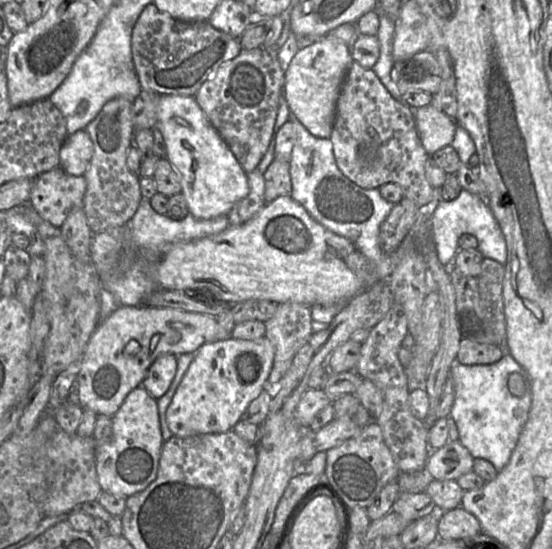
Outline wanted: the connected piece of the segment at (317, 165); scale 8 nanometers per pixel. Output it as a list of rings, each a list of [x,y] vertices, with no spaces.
[[[283,95],[279,101],[277,118],[268,150],[257,169],[264,174],[274,160],[277,133],[287,120],[293,122],[295,130],[294,146],[290,158],[291,197],[327,230],[351,241],[373,267],[373,277],[378,280],[388,280],[401,261],[402,253],[399,251],[399,247],[392,254],[384,253],[379,245],[379,230],[395,204],[386,201],[378,188],[361,188],[343,175],[336,164],[331,140],[312,135],[291,113]]]

